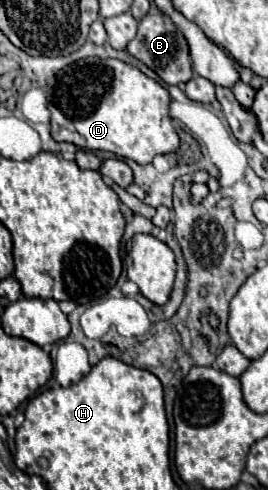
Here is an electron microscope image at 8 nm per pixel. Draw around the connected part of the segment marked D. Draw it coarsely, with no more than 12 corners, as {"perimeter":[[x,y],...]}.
{"perimeter":[[119,59],[57,73],[51,137],[147,165],[169,93]]}

